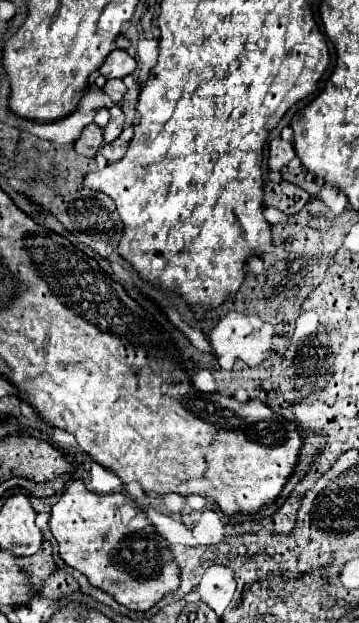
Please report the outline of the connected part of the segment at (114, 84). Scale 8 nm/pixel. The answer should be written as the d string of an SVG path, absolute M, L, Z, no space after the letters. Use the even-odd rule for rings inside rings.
M113 79L113 81L107 81L107 85L103 87L103 91L113 99L113 103L119 103L121 99L123 99L123 95L125 95L125 85L123 85L123 81L121 79Z

